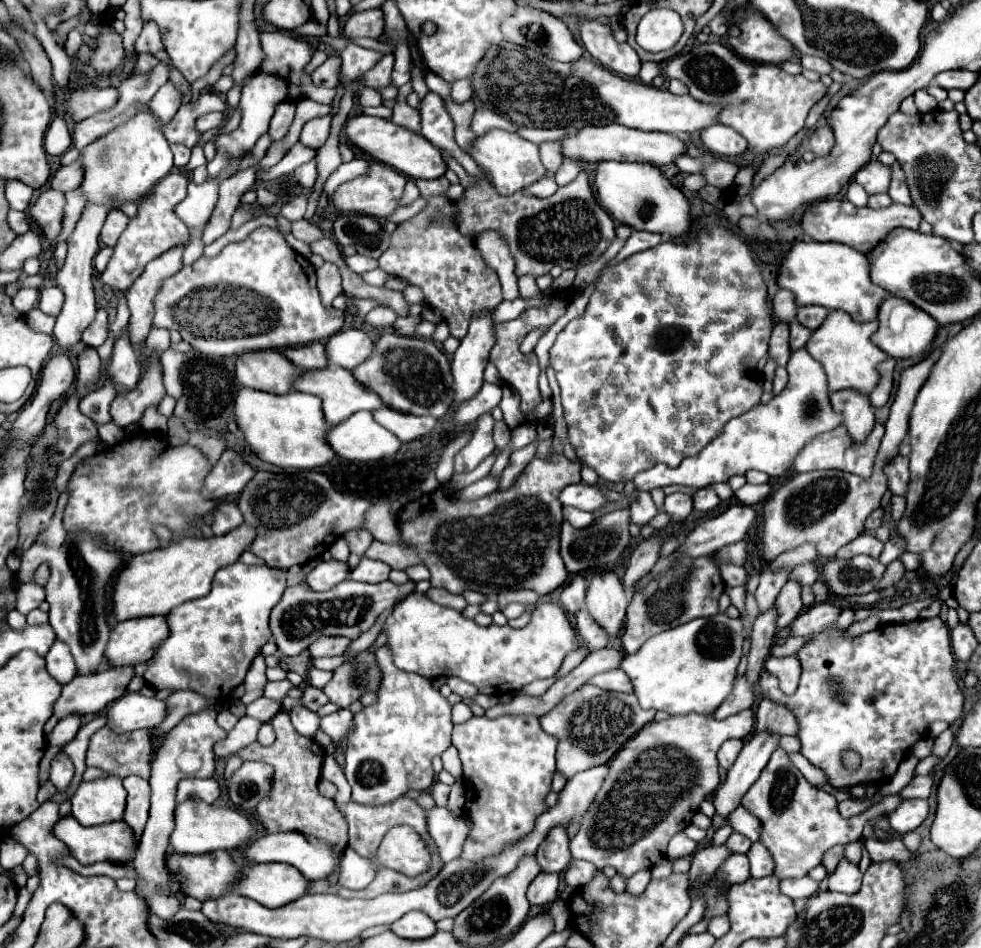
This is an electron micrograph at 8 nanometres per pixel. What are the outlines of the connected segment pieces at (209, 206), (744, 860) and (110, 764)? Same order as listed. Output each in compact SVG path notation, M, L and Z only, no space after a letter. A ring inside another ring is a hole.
M206 181L204 185L190 183L186 199L176 207L176 215L190 230L190 241L183 253L183 265L192 265L198 257L202 257L204 251L202 233L210 221L216 201L218 201L218 185L214 181Z
M732 853L716 871L716 877L722 883L744 883L750 877L750 865L748 865L748 857L740 855L740 853Z
M102 727L90 739L86 765L98 767L98 769L106 771L108 775L116 775L120 779L126 779L130 775L138 775L138 777L148 779L150 777L150 759L152 759L152 731L150 729L144 729L142 737L138 737L136 733L118 735L112 729Z

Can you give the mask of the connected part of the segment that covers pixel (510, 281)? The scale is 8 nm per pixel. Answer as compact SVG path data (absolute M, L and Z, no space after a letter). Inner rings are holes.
M484 231L476 237L476 247L480 249L484 261L498 273L504 299L514 301L518 297L518 285L516 285L516 263L510 257L508 245L504 243L504 237L496 231Z

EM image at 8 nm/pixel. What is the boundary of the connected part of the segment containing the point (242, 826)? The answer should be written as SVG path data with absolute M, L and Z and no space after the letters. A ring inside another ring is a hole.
M198 799L184 801L176 807L176 829L170 835L170 847L174 853L192 853L192 855L204 855L212 851L232 851L232 849L244 849L250 845L254 833L254 825L250 819L238 811L228 807L214 807Z

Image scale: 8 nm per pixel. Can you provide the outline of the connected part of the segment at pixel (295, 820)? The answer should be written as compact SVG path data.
M280 711L270 723L276 731L276 741L272 745L264 747L258 741L254 741L252 745L240 751L240 757L244 761L264 761L274 767L272 791L258 803L258 809L256 809L262 825L266 827L268 833L300 832L302 835L320 837L328 843L332 843L330 833L336 833L336 829L344 829L346 833L344 843L332 843L336 845L338 851L342 851L348 845L346 819L340 815L332 799L326 799L318 793L318 779L320 779L320 769L322 769L326 751L314 739L300 735L292 727L290 715L286 711Z

